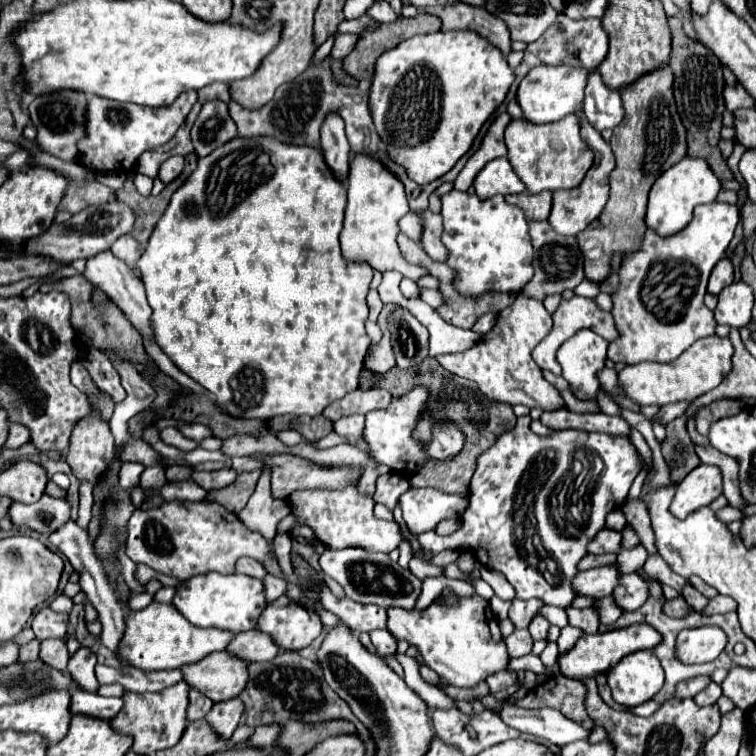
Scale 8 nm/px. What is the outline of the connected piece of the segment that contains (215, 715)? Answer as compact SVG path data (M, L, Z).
M235 697L235 699L215 703L213 709L207 713L207 721L223 739L229 739L235 727L239 725L241 713L243 713L243 703Z

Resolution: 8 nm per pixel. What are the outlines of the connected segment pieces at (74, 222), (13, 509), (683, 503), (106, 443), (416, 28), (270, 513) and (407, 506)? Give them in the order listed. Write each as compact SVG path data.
M107 201L103 205L91 205L77 215L73 215L67 223L53 223L43 235L37 239L31 239L25 247L25 253L41 253L49 255L63 263L73 263L75 259L89 259L101 251L107 251L119 237L133 231L135 213L133 209L123 201Z
M43 495L37 503L31 505L11 503L9 519L15 527L25 525L33 531L49 535L69 521L69 503L49 495Z
M699 465L675 485L675 497L669 509L677 519L685 519L693 511L709 505L721 493L723 481L719 469L715 465Z
M93 409L91 415L73 429L67 463L79 481L87 481L95 487L113 459L115 443L109 425L101 419L99 411Z
M419 13L413 19L399 17L397 21L393 21L389 25L383 23L377 31L363 33L359 37L357 47L349 53L349 57L343 59L343 71L349 73L357 81L371 79L375 61L385 51L389 51L391 47L399 45L401 41L405 41L409 37L423 35L423 33L435 33L439 29L441 29L441 21L427 13Z
M263 467L263 475L261 475L261 479L257 483L255 493L251 495L245 509L237 513L237 517L239 517L239 521L243 521L243 525L247 525L247 529L261 533L269 543L273 543L277 523L285 515L289 515L287 501L271 497L269 469Z
M409 489L401 495L403 521L411 535L435 529L441 519L461 517L467 507L467 497L447 495L437 489Z

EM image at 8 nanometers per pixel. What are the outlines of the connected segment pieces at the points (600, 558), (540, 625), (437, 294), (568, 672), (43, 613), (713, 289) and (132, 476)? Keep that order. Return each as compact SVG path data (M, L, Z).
M585 555L579 561L579 571L587 571L591 567L603 567L603 565L613 565L617 559L617 555Z
M535 615L533 621L529 623L529 633L531 633L531 637L533 637L535 641L539 641L539 639L545 639L545 637L547 637L549 627L551 627L551 623L549 623L545 617Z
M419 287L419 299L421 301L425 301L427 305L431 305L431 307L441 307L443 303L445 303L445 299L443 299L443 295L441 295L441 291L431 291L431 289L423 289L423 287Z
M629 625L623 629L613 629L607 633L595 633L595 635L583 635L571 651L567 651L563 657L559 657L561 673L571 679L585 679L585 677L595 677L597 673L607 671L609 667L617 665L625 655L641 651L641 649L653 649L663 641L659 633L651 625Z
M45 607L33 617L31 629L39 641L49 639L49 637L63 639L67 631L67 621L69 621L67 613L53 613L49 607Z
M723 257L711 271L711 279L709 279L709 289L707 293L711 295L719 295L723 287L733 283L733 265L729 261L729 257Z
M125 463L125 465L121 465L121 471L119 471L119 487L129 489L129 487L139 485L139 477L141 477L143 469L145 467L139 465L139 463Z

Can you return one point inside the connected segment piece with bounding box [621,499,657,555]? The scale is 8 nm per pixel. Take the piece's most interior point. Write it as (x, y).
(636, 513)

